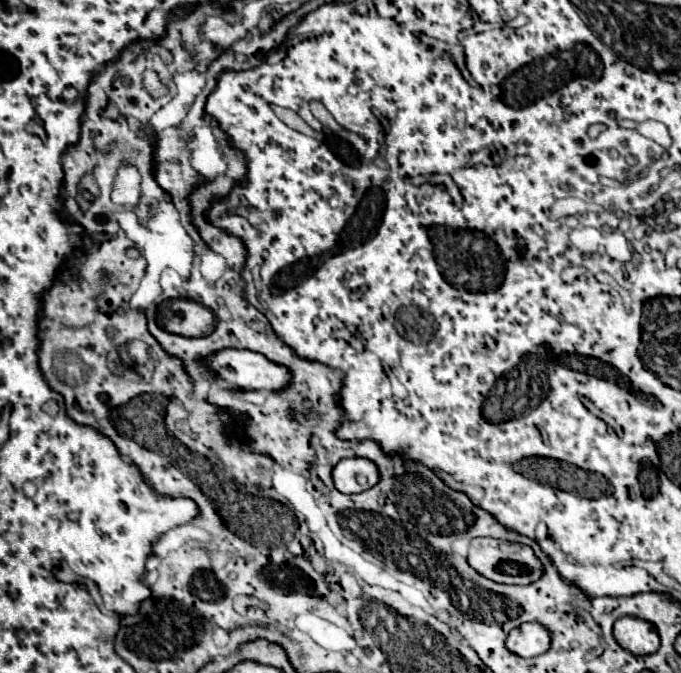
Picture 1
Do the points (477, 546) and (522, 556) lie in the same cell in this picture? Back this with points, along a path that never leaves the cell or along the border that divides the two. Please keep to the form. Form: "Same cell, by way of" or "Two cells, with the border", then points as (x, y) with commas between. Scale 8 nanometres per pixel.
Same cell, by way of (520, 558)

